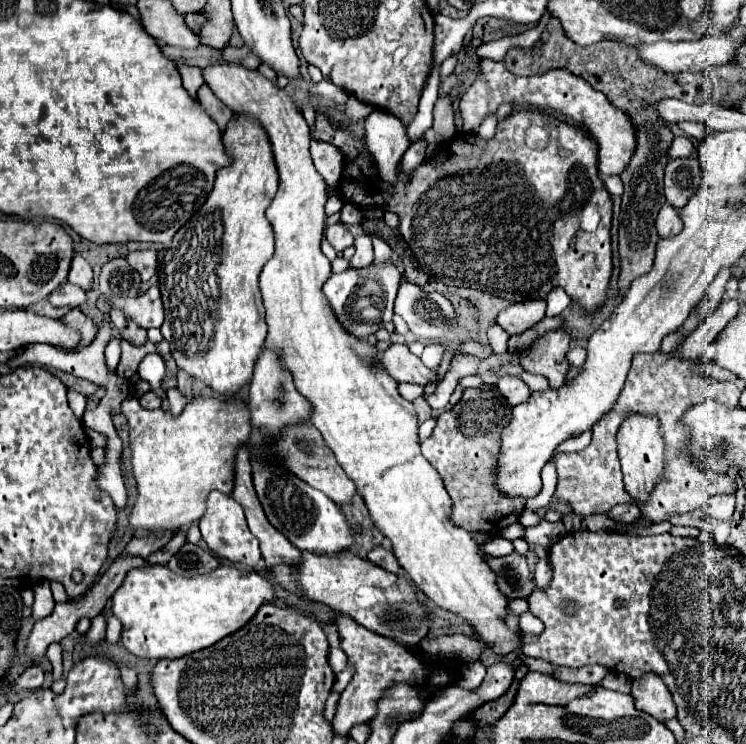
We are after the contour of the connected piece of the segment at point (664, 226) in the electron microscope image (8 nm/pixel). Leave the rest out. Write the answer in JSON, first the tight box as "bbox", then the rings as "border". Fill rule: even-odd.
{"bbox":[656,203,684,237],"border":[[[666,203],[656,217],[656,229],[658,229],[660,237],[672,237],[672,235],[680,233],[682,227],[684,225],[682,225],[682,219],[678,215],[678,209],[674,209],[670,203]]]}

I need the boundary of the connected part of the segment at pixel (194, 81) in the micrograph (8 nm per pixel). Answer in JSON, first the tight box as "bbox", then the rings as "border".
{"bbox":[178,65,204,99],"border":[[[178,65],[178,73],[180,73],[180,77],[182,77],[182,85],[184,85],[184,89],[188,91],[188,95],[192,97],[192,99],[196,99],[196,93],[198,93],[198,89],[204,85],[204,77],[202,77],[202,69],[198,69],[198,67],[188,67],[188,65]]]}

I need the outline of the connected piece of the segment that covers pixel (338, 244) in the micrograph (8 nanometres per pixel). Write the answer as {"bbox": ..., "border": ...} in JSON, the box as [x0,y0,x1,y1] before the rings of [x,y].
{"bbox":[326,223,354,253],"border":[[[334,223],[334,225],[328,225],[326,227],[326,239],[328,239],[328,243],[340,253],[340,251],[344,251],[348,245],[352,245],[354,243],[354,237],[352,237],[352,233],[350,233],[350,229],[344,225],[344,223]]]}

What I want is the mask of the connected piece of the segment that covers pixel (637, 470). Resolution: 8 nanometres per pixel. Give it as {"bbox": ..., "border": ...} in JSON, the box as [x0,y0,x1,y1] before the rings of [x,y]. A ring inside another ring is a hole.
{"bbox":[618,415,664,501],"border":[[[646,415],[628,417],[618,431],[618,455],[620,455],[624,485],[628,487],[628,493],[636,501],[648,499],[656,475],[660,475],[660,467],[664,465],[664,441],[660,439],[660,429],[656,419],[650,419]]]}

